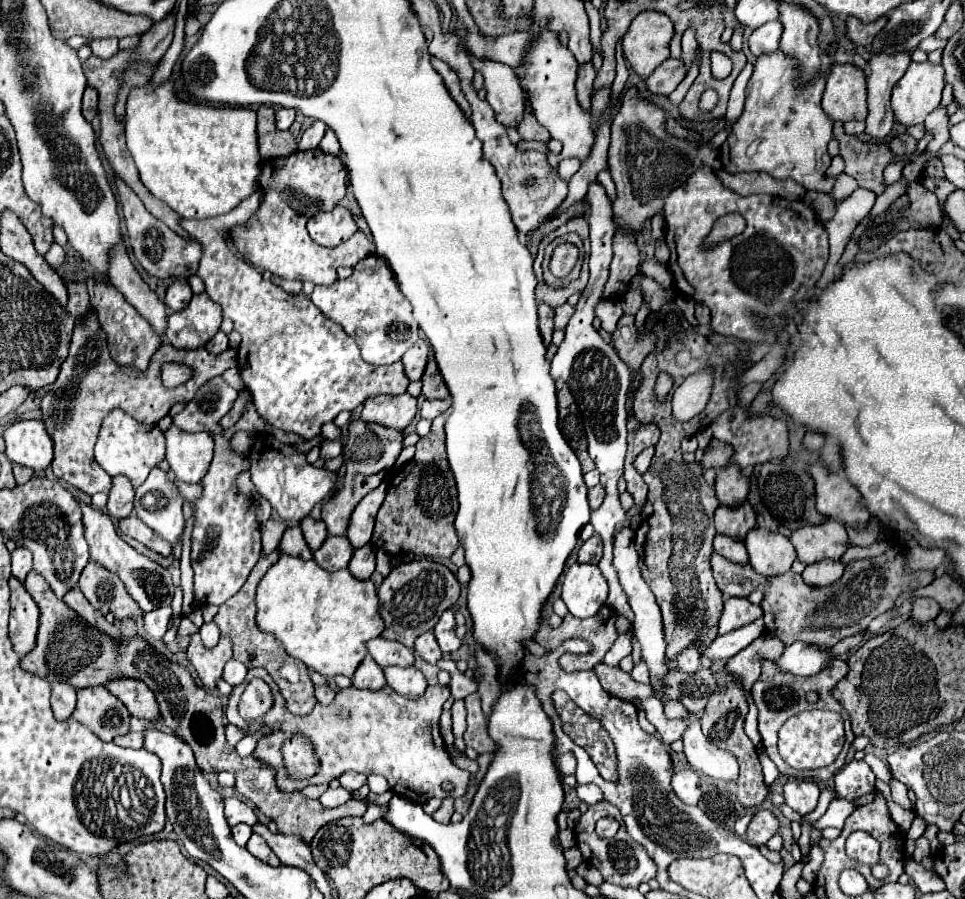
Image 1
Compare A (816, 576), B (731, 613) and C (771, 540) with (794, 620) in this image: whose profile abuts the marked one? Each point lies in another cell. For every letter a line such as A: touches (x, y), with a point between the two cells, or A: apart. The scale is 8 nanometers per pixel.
A: touches (822, 586)
B: touches (735, 596)
C: touches (763, 575)

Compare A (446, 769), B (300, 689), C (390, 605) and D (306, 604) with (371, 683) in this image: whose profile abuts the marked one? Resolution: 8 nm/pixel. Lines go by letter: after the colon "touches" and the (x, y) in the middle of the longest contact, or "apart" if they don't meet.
A: touches (366, 688)
B: apart
C: apart
D: touches (358, 666)

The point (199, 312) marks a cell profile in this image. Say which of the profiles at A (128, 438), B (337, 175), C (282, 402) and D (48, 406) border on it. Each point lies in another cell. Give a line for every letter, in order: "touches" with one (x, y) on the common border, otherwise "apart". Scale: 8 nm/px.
A: apart
B: apart
C: touches (215, 302)
D: touches (183, 348)

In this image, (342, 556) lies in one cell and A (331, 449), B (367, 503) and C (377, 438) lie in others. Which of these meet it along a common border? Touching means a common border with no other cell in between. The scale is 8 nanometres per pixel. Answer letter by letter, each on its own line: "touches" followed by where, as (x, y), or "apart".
A: apart
B: touches (350, 542)
C: touches (336, 535)

